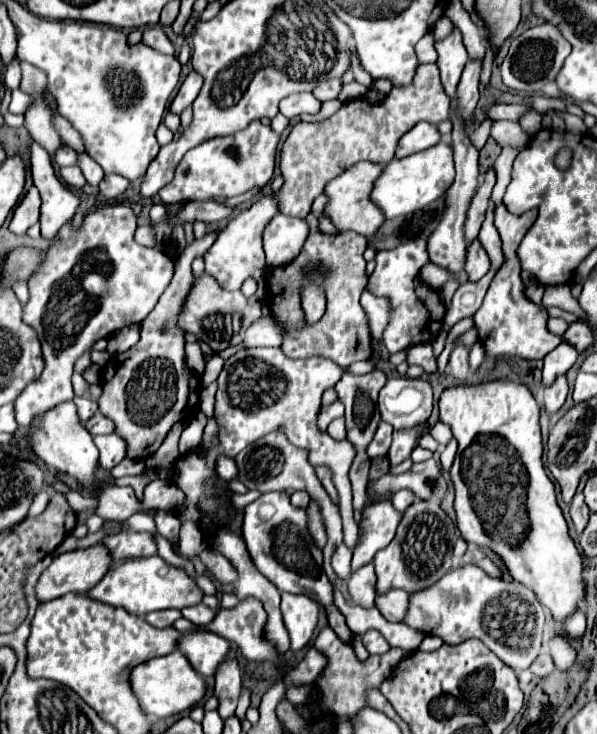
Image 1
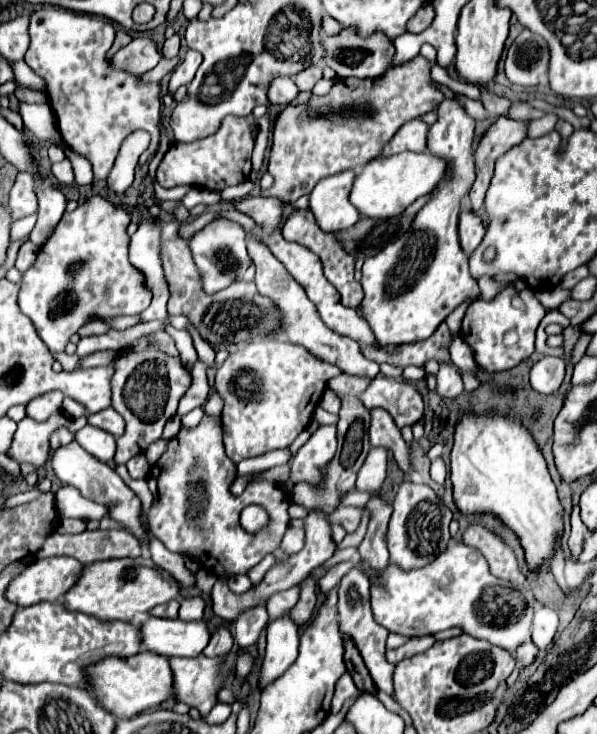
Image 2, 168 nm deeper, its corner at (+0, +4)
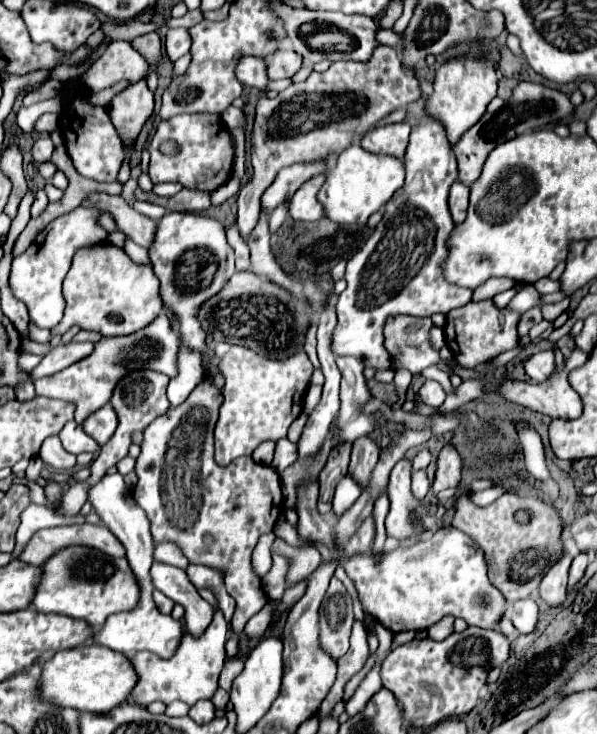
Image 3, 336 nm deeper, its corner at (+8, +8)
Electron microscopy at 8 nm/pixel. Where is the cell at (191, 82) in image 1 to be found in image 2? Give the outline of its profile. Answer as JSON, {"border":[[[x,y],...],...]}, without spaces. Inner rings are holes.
{"border":[[[187,51],[185,53],[185,59],[175,67],[173,75],[171,75],[171,81],[169,81],[169,93],[175,95],[175,91],[181,87],[181,85],[189,85],[197,73],[201,65],[201,53],[197,51]]]}

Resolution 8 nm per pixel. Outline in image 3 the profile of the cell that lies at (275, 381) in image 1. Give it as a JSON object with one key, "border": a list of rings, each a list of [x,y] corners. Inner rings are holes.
{"border":[[[233,345],[221,359],[219,369],[225,375],[225,401],[215,427],[215,461],[225,467],[241,455],[251,455],[253,449],[267,439],[277,441],[287,437],[289,425],[301,413],[313,365],[303,349],[285,361],[271,361],[251,349]]]}

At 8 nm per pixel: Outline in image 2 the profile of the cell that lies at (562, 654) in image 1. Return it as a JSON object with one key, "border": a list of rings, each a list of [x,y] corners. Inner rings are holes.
{"border":[[[547,607],[539,609],[535,613],[535,619],[533,619],[533,643],[541,651],[545,651],[551,637],[553,637],[553,631],[557,631],[557,627],[559,627],[557,613],[553,609],[547,609]]]}

